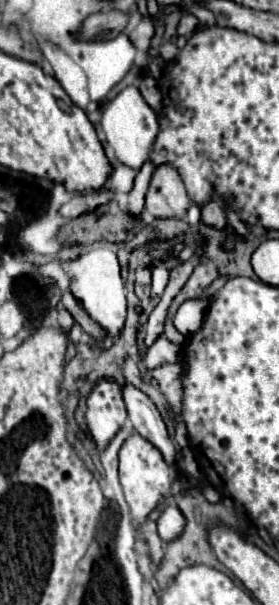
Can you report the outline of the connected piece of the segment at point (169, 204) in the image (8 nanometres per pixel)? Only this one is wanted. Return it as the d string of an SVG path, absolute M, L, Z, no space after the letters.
M154 168L146 194L146 210L158 218L180 218L190 204L182 178L174 168Z

